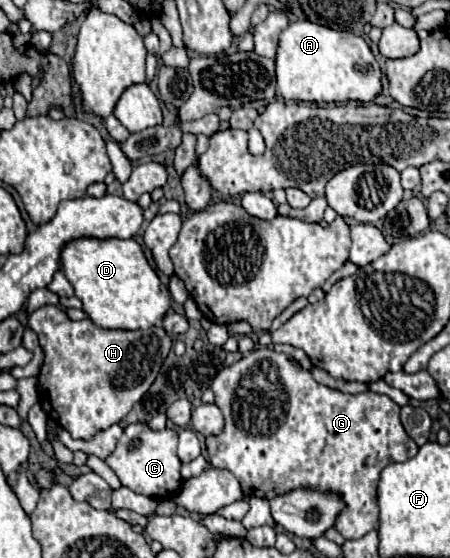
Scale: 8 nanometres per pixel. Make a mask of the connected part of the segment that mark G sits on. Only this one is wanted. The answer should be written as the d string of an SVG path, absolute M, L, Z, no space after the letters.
M266 347L264 349L254 349L252 353L248 353L246 357L242 357L234 365L224 367L216 375L216 379L212 381L212 391L214 391L214 397L216 397L216 405L220 407L220 411L222 411L222 415L226 419L226 427L224 427L224 431L220 435L214 435L214 437L206 439L210 465L230 471L240 481L242 491L248 497L254 495L254 497L262 497L262 499L274 499L276 495L284 495L284 493L288 493L292 489L298 489L298 487L318 487L318 489L328 489L328 491L334 491L334 493L342 495L342 499L346 503L346 509L336 519L334 527L346 539L360 539L368 531L378 527L378 497L376 497L376 489L378 489L378 479L380 479L380 473L384 471L384 467L390 465L390 463L406 463L408 459L412 459L418 453L418 445L406 435L406 431L404 431L404 427L400 423L400 407L388 395L380 395L380 393L374 393L374 391L366 391L366 393L360 393L360 395L348 395L348 393L324 387L324 385L316 383L312 373L302 369L298 361L294 361L292 357L288 357L284 353L276 353L274 349L266 349Z

